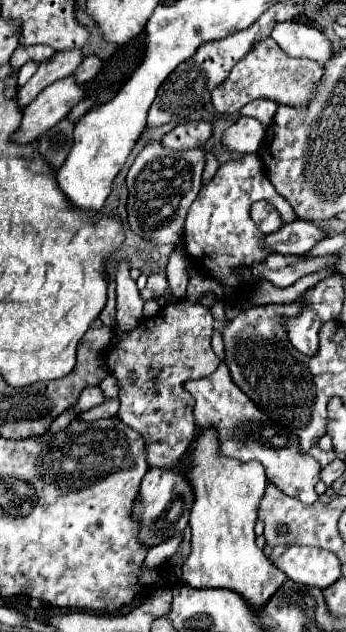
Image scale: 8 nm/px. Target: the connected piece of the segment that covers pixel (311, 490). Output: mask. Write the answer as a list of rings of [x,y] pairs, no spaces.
[[[221,362],[219,368],[205,378],[189,380],[185,388],[197,400],[195,404],[195,422],[199,428],[213,426],[221,438],[221,452],[231,458],[239,458],[241,462],[259,460],[265,466],[267,480],[273,482],[283,494],[297,498],[305,504],[313,504],[319,494],[315,492],[315,484],[321,480],[321,464],[299,450],[297,436],[285,426],[275,424],[259,408],[235,386],[229,376],[229,368]]]

